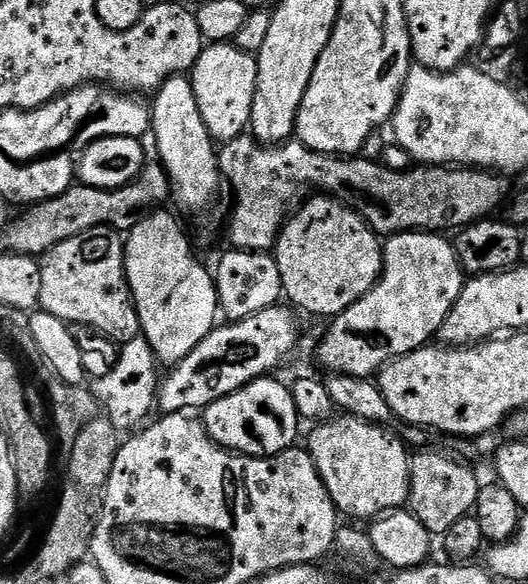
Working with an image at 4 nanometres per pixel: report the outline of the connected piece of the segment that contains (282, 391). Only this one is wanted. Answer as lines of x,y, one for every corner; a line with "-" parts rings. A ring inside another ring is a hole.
274,377
253,379
247,387
220,397
204,409
206,431
214,442
239,455
269,457
289,451
298,439
300,416
289,386
277,383

